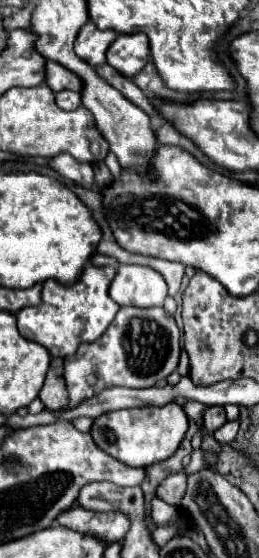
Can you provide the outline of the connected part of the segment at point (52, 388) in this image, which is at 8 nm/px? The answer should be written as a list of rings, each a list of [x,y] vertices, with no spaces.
[[[63,358],[51,360],[45,384],[39,392],[39,398],[47,406],[47,410],[61,410],[67,406],[69,396],[67,396],[67,388],[63,380]]]

